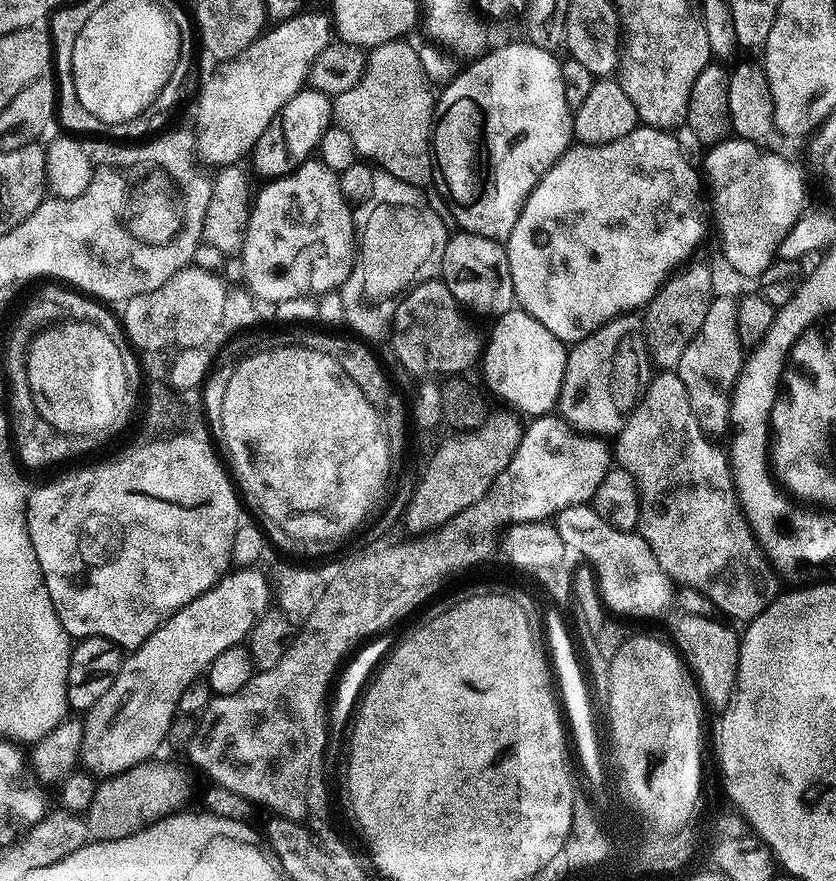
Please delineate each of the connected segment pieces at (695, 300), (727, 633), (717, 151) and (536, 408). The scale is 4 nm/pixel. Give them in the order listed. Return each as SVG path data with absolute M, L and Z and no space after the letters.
M691 263L669 276L667 282L657 290L654 298L642 312L646 356L653 360L660 370L674 370L686 354L686 346L702 330L702 321L714 295L712 272L704 264Z
M680 614L677 617L676 625L672 628L673 638L671 637L671 639L674 641L679 655L686 661L691 675L695 679L696 676L700 679L701 689L699 688L699 691L702 693L703 699L707 703L709 700L717 710L727 708L731 704L732 695L736 690L741 637L734 629L727 628L723 624L725 621L720 618L687 614Z
M729 138L720 141L719 144L711 145L707 149L708 157L704 160L703 171L706 173L706 180L712 183L712 208L716 211L716 224L714 220L714 228L720 231L720 244L724 247L724 260L737 272L740 276L752 276L758 278L766 270L766 266L770 266L773 260L777 259L780 243L782 238L795 224L798 218L804 215L806 205L804 205L804 172L792 160L787 160L788 156L778 152L767 152L759 143L750 140L741 140L739 138Z
M513 306L509 312L495 317L492 337L487 337L482 348L482 365L484 364L484 384L496 396L516 404L517 411L526 412L530 418L549 415L557 407L560 398L560 383L566 374L569 345L558 339L554 334L538 322L524 308Z

